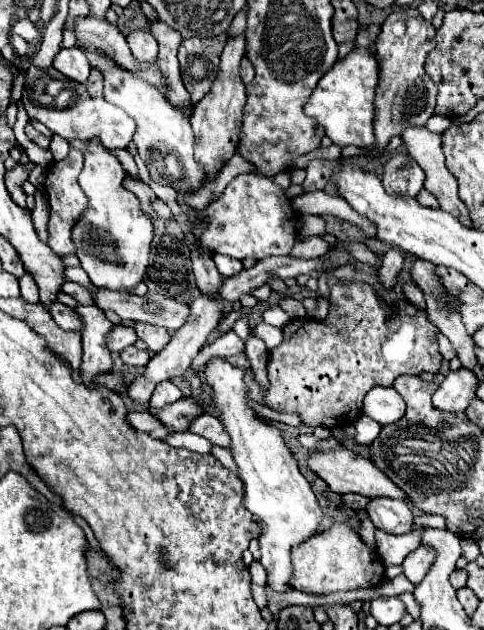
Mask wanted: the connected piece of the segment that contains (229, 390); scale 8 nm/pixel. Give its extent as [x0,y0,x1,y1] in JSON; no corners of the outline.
[205,356,323,592]

